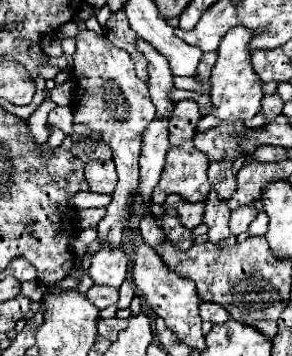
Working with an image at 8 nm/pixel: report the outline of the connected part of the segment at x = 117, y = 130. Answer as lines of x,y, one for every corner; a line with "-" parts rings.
81,30
77,34
77,52
73,56
73,90
75,90
75,122
81,122
89,128
99,128
103,140
113,150
113,160
117,164
119,184
113,192
113,202
107,206
107,214
97,226
99,238
109,240
105,248
119,248
123,238
123,228
129,222
127,198
137,190
139,184
139,156
141,156
141,138
145,126
155,118
155,106
149,98
147,84
135,76
131,56
113,46
105,36
91,30

